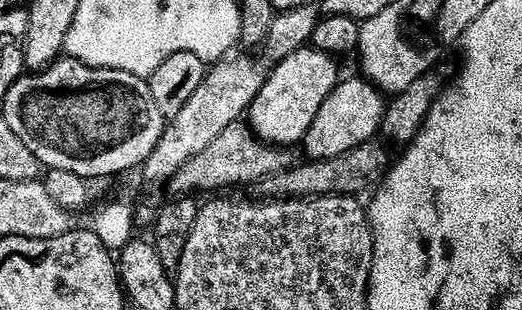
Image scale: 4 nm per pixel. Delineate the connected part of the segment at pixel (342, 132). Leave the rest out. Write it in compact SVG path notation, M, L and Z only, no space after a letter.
M357 76L341 81L334 88L332 95L318 108L318 116L314 116L314 124L306 132L302 149L308 153L309 159L325 162L327 158L337 158L363 142L373 141L381 133L386 113L386 98L380 87L373 85L363 77Z

